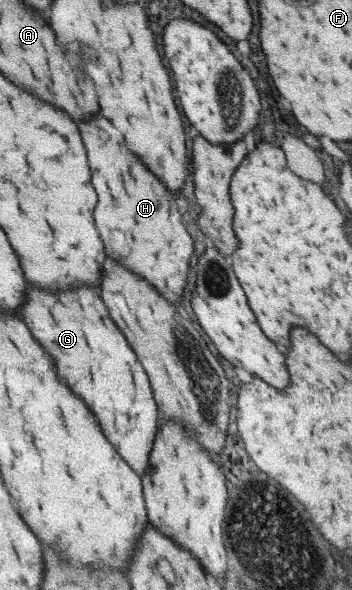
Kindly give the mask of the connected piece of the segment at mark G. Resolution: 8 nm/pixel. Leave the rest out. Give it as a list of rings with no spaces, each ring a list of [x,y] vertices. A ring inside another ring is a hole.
[[[27,285],[27,291],[27,303],[21,309],[21,317],[27,323],[31,335],[35,335],[35,341],[41,343],[47,349],[47,353],[55,359],[57,375],[69,385],[75,395],[83,399],[115,451],[137,475],[143,475],[149,465],[149,455],[161,419],[146,371],[142,363],[139,363],[130,343],[127,343],[126,336],[111,321],[109,311],[103,305],[99,293],[87,287],[65,293],[41,293],[31,285]]]

